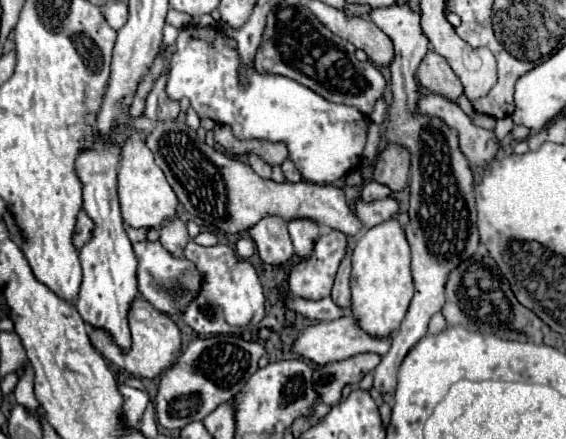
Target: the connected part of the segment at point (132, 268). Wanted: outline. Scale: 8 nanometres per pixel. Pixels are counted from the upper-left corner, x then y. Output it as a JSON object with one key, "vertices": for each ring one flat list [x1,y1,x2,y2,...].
{"vertices":[[94,132,94,146,84,150,76,160,78,178,84,184,84,212,94,220,94,236,80,250,82,264,82,286,76,300,78,314,82,320,94,328,102,328,122,352,130,350,130,328,128,312,130,304,138,296,138,260,134,256,132,244,124,232,124,220,120,216,118,204,118,182,116,174,120,168,120,152,114,146,106,146]]}

